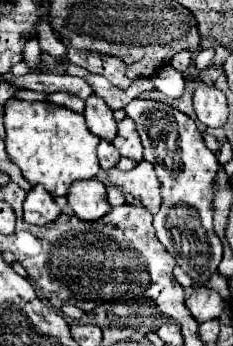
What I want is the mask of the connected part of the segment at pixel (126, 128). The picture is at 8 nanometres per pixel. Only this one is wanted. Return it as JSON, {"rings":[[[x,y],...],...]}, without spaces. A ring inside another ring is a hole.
{"rings":[[[125,118],[119,122],[119,132],[117,138],[113,140],[113,146],[121,152],[121,156],[133,158],[133,160],[143,160],[143,146],[135,128],[135,122],[131,118]]]}

